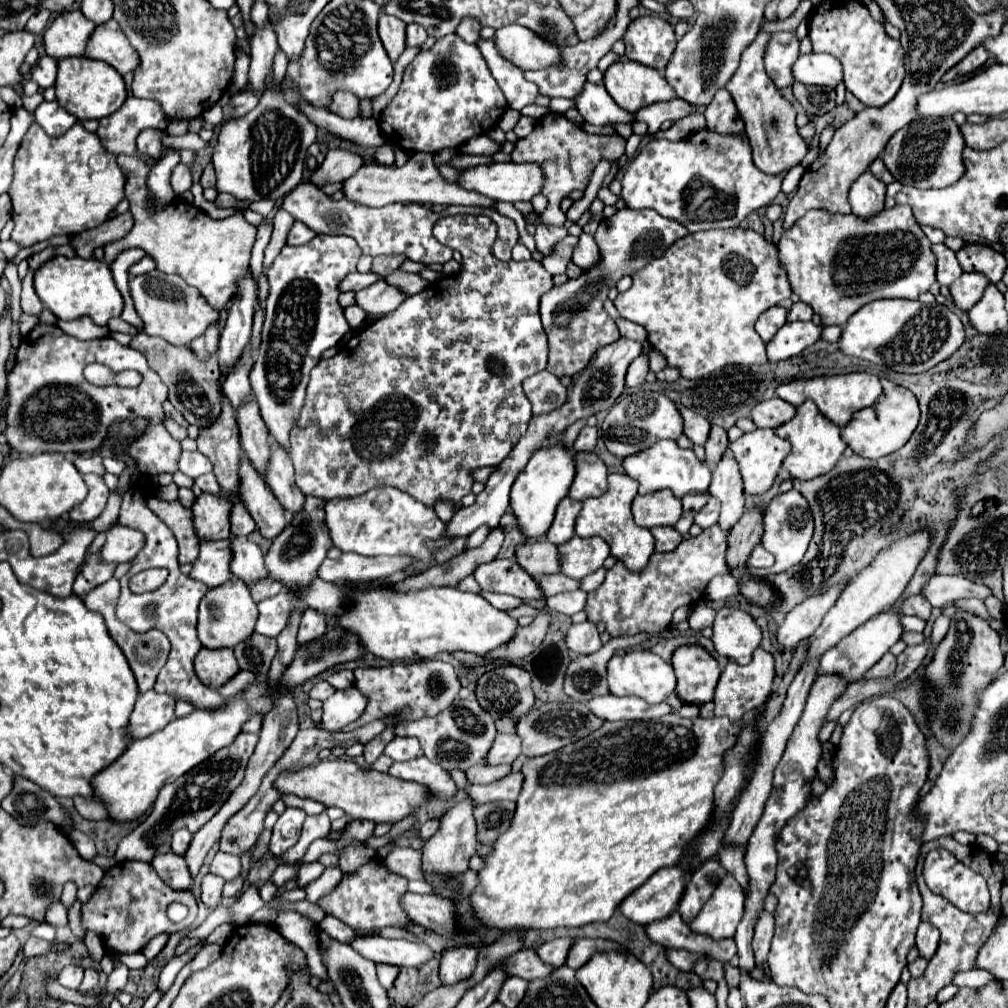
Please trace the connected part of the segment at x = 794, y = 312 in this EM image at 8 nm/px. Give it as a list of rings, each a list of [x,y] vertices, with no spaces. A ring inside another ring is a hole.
[[[797,301],[797,303],[793,303],[793,307],[787,315],[787,321],[809,321],[811,317],[813,317],[813,309],[807,303]]]

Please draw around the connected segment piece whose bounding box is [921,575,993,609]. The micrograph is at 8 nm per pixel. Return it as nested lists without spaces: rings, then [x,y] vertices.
[[[933,575],[921,593],[929,599],[933,607],[941,607],[941,609],[961,597],[987,599],[989,595],[993,595],[989,587],[977,585],[961,575]]]

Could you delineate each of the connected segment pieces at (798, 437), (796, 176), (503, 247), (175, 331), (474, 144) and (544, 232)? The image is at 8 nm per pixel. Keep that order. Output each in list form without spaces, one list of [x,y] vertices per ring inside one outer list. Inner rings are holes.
[[[813,401],[797,407],[795,417],[789,423],[783,423],[781,427],[777,427],[775,433],[791,443],[791,453],[785,457],[783,469],[789,471],[791,477],[803,479],[803,481],[819,477],[827,473],[829,469],[833,469],[833,465],[839,461],[839,457],[847,449],[847,443],[839,435],[841,427],[837,427],[835,423],[829,423],[829,419],[825,419],[821,411],[817,411],[817,405],[813,405]]]
[[[801,165],[793,167],[793,169],[785,175],[781,191],[783,191],[783,193],[791,193],[791,191],[795,191],[795,189],[797,189],[797,185],[799,185],[799,181],[801,181],[801,177],[803,177],[803,173],[805,173],[805,169],[803,169]]]
[[[449,207],[449,215],[457,215],[457,213],[473,213],[473,215],[487,215],[493,219],[493,223],[497,223],[497,259],[501,261],[511,261],[511,249],[513,245],[519,241],[519,233],[517,233],[517,225],[513,219],[499,215],[493,209],[479,209],[479,207]]]
[[[155,269],[147,275],[133,277],[129,287],[131,287],[131,297],[135,301],[137,315],[143,319],[145,331],[177,347],[189,345],[193,339],[201,337],[209,329],[209,325],[213,323],[219,325],[221,321],[221,311],[209,307],[205,297],[195,287],[187,285],[179,275],[165,275]]]
[[[489,135],[471,139],[461,147],[461,153],[467,153],[467,155],[495,155],[499,151],[501,151],[501,143],[493,141]]]
[[[535,213],[527,215],[525,217],[527,223],[535,223],[537,231],[535,231],[535,245],[537,245],[537,251],[543,255],[543,257],[549,257],[553,253],[553,247],[567,237],[567,229],[565,227],[545,227],[545,225],[539,225],[539,219],[535,217]]]

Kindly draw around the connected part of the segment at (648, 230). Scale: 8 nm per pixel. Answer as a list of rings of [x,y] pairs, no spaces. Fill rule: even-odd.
[[[625,207],[609,219],[601,219],[599,229],[595,233],[595,241],[601,249],[601,265],[597,269],[587,271],[579,279],[569,279],[561,287],[553,287],[541,297],[539,313],[545,333],[549,337],[549,363],[546,370],[557,377],[571,377],[583,367],[587,367],[591,355],[599,347],[619,339],[619,329],[615,321],[603,309],[607,291],[617,285],[623,275],[631,275],[633,271],[641,269],[645,263],[659,257],[671,243],[685,237],[687,233],[689,231],[685,225],[675,223],[675,219],[665,219],[653,209],[633,211]]]

